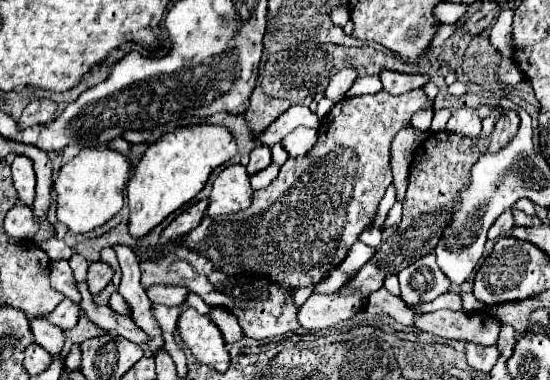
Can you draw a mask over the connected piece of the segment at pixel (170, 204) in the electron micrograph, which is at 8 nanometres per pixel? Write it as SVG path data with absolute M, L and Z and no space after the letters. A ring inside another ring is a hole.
M194 125L168 133L152 143L128 179L128 233L134 239L148 235L170 213L194 199L206 185L210 171L224 165L236 155L238 147L232 133L220 125Z

